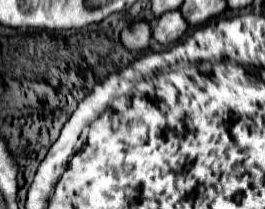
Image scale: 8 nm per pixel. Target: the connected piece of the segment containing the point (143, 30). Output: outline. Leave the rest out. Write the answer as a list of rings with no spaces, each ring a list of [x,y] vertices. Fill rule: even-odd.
[[[139,21],[133,23],[129,29],[125,29],[121,33],[121,41],[127,49],[131,51],[141,51],[149,47],[149,39],[151,39],[151,27],[147,21]]]

